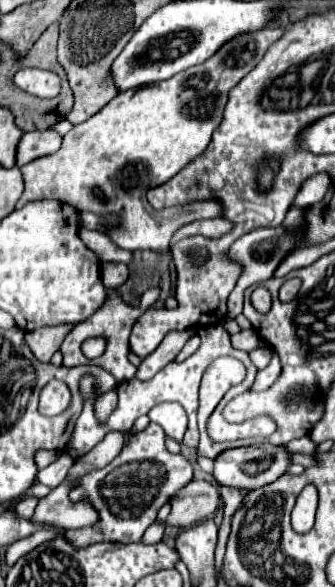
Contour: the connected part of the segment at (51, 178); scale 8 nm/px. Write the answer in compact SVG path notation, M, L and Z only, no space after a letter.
M282 27L242 33L226 41L208 61L180 71L176 77L116 95L92 119L74 125L62 137L62 145L56 153L40 157L20 169L24 193L16 207L36 199L58 199L72 205L76 211L92 211L98 215L118 213L121 224L107 235L119 247L131 252L139 247L168 247L174 233L172 243L198 233L204 237L222 237L232 227L224 219L212 219L222 213L216 201L198 201L156 211L146 201L146 191L174 177L192 157L208 147L228 101L228 91L258 65L268 47L278 41L282 33Z

